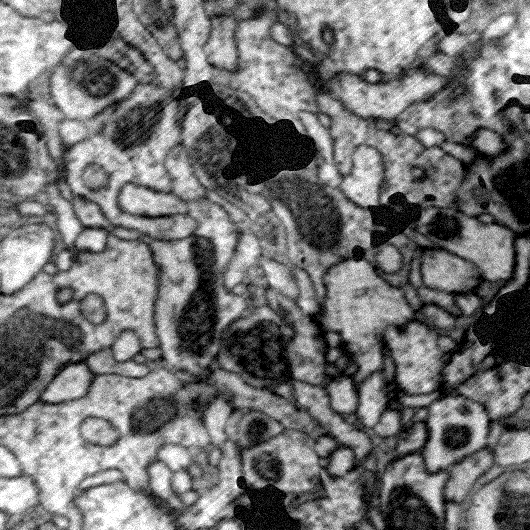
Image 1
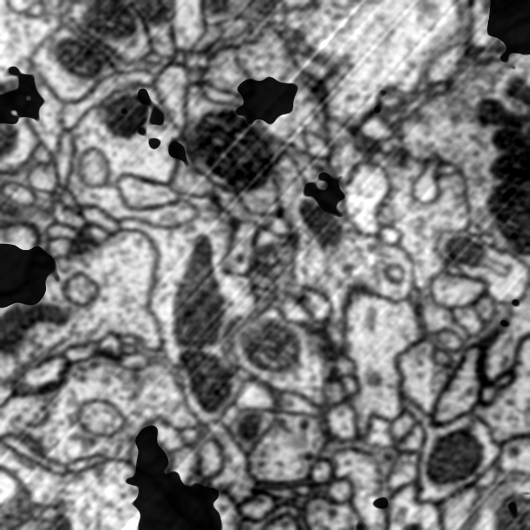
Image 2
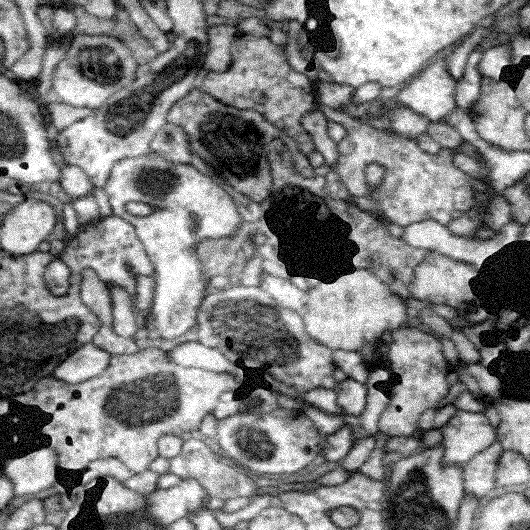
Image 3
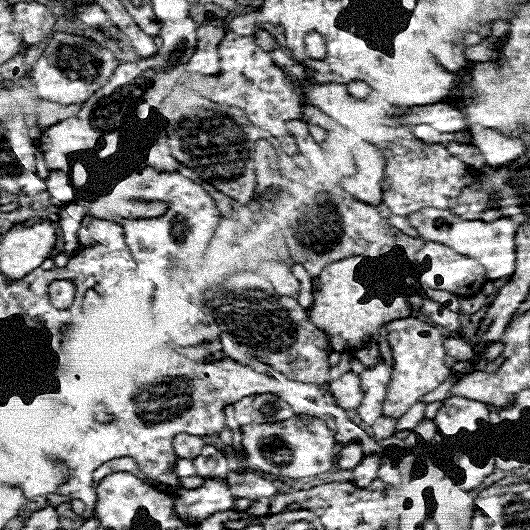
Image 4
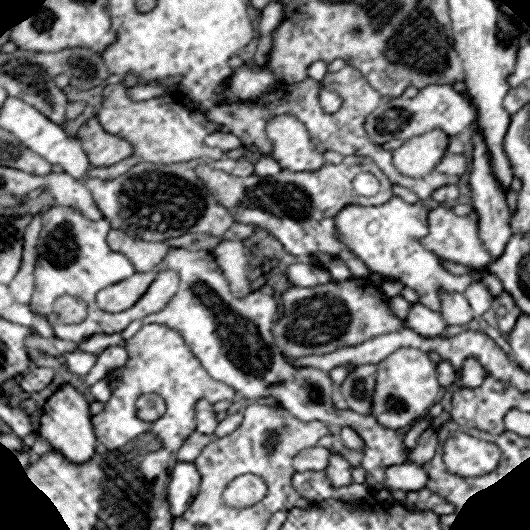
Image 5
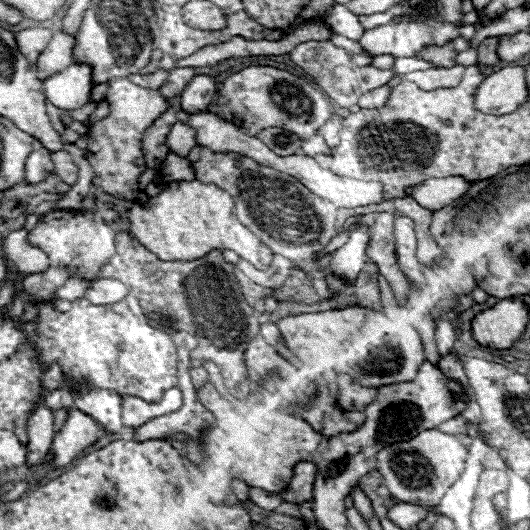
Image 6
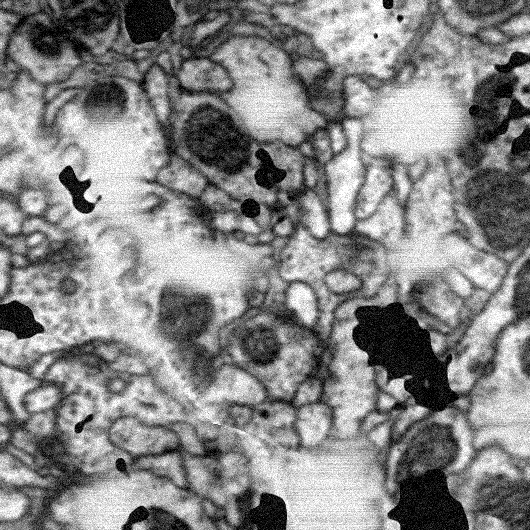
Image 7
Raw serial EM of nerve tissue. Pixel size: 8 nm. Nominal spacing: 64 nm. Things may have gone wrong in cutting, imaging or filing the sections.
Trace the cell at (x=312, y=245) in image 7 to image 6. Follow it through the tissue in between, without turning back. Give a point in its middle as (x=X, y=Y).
(x=200, y=296)

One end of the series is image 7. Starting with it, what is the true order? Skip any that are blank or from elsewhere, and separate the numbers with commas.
7, 2, 5, 1, 4, 3, 6

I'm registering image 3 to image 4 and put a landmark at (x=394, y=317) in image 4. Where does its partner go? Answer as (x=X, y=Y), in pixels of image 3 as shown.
(x=397, y=331)

